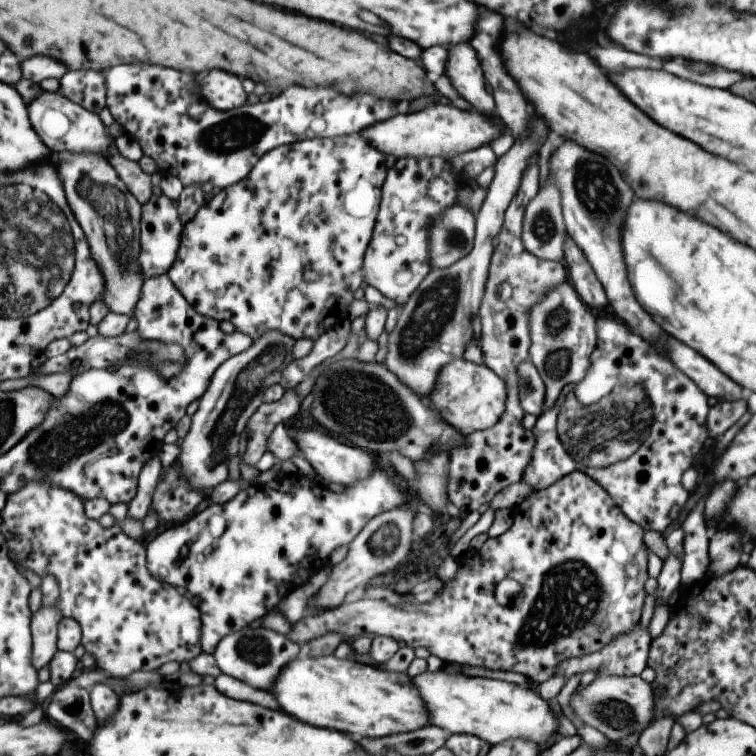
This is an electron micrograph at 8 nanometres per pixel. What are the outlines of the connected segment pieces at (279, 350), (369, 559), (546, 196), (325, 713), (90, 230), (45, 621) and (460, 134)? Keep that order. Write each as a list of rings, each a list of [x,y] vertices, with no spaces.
[[[267,330],[261,336],[253,339],[247,350],[243,350],[235,356],[230,356],[212,374],[207,390],[199,397],[199,404],[190,418],[189,429],[182,438],[179,446],[180,452],[176,458],[183,478],[187,480],[187,484],[193,490],[209,494],[217,484],[227,480],[227,466],[230,459],[237,456],[239,436],[245,430],[245,422],[251,416],[252,411],[257,410],[257,407],[263,402],[263,390],[269,388],[271,384],[277,384],[279,378],[281,378],[283,368],[289,362],[293,362],[294,358],[291,354],[293,342],[295,342],[295,339],[287,336],[287,334]]]
[[[397,507],[375,514],[359,530],[359,534],[349,542],[345,558],[337,564],[331,565],[327,581],[311,597],[309,604],[323,608],[323,610],[325,608],[333,608],[333,606],[340,606],[348,592],[351,592],[360,584],[368,584],[375,576],[383,576],[385,572],[392,572],[397,564],[405,562],[415,537],[413,534],[413,518],[415,518],[415,513],[411,508]]]
[[[547,176],[545,186],[538,187],[537,194],[529,200],[523,212],[521,220],[521,246],[537,258],[559,261],[563,258],[563,244],[565,244],[564,222],[561,212],[561,194],[555,186],[551,186],[551,180]]]
[[[333,656],[323,658],[295,658],[287,662],[277,674],[271,690],[279,708],[293,716],[299,722],[329,728],[347,734],[359,734],[361,738],[383,738],[396,733],[407,733],[428,724],[423,702],[410,684],[410,678],[405,673],[381,672],[371,666],[363,666],[349,660],[337,660]]]
[[[59,152],[55,165],[69,210],[83,230],[89,254],[103,276],[103,296],[100,300],[109,312],[131,317],[143,284],[139,270],[141,244],[138,238],[141,205],[125,188],[109,162],[99,154]]]
[[[57,604],[43,605],[32,612],[30,620],[31,666],[37,670],[47,665],[57,651],[56,631],[62,618]]]
[[[437,104],[427,106],[421,112],[399,116],[395,114],[391,120],[371,124],[361,132],[367,142],[371,142],[373,148],[383,150],[383,156],[391,161],[391,154],[395,158],[403,156],[455,156],[465,150],[473,150],[481,144],[487,144],[491,138],[495,138],[499,132],[477,112],[463,112],[453,106]]]

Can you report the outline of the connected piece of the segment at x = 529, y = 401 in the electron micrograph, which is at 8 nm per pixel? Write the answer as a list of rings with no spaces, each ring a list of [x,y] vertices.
[[[528,359],[521,360],[515,372],[517,372],[517,400],[521,410],[533,416],[540,415],[543,410],[545,389],[535,366]]]

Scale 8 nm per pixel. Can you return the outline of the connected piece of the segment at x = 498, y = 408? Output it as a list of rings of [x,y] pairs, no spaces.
[[[461,357],[441,366],[426,402],[457,432],[471,434],[473,431],[485,430],[499,420],[505,402],[505,385],[485,365],[473,364]]]

